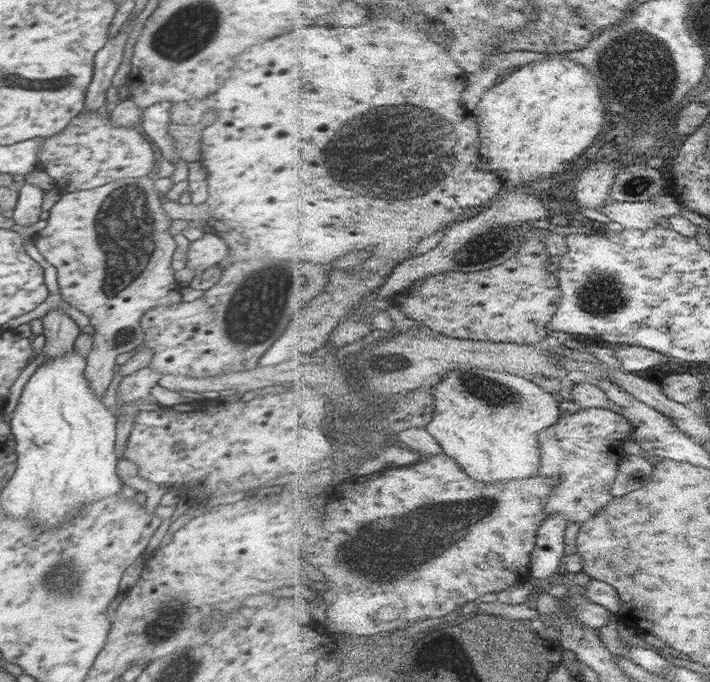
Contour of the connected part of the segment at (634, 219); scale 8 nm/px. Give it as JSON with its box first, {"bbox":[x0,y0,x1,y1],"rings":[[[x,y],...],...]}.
{"bbox":[599,194,683,230],"rings":[[[661,194],[651,201],[644,202],[622,202],[611,198],[607,206],[603,206],[599,211],[625,227],[648,230],[656,228],[662,218],[682,214],[683,205],[674,196]]]}

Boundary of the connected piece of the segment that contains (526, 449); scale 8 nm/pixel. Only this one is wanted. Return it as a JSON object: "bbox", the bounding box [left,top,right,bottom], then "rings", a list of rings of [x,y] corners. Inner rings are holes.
{"bbox":[426,367,562,485],"rings":[[[487,367],[486,369],[478,369],[478,368],[453,368],[453,371],[450,372],[448,375],[446,375],[446,378],[443,378],[443,381],[436,387],[431,389],[434,396],[436,397],[437,400],[437,409],[435,412],[435,419],[431,422],[428,428],[426,428],[429,433],[438,441],[438,443],[442,446],[444,452],[448,454],[449,456],[452,456],[452,459],[455,459],[464,469],[467,470],[468,473],[471,473],[472,478],[475,478],[476,480],[479,480],[480,482],[485,482],[487,485],[492,484],[495,482],[495,480],[514,480],[514,479],[532,479],[536,474],[539,474],[540,470],[543,468],[543,460],[542,460],[542,448],[540,448],[540,433],[542,433],[544,430],[551,428],[552,426],[555,426],[556,424],[559,424],[560,419],[562,417],[562,410],[560,410],[560,403],[561,399],[554,398],[554,394],[551,394],[550,392],[546,392],[542,386],[538,386],[536,382],[532,382],[532,379],[528,379],[527,377],[523,377],[522,375],[514,374],[511,371],[507,372],[502,372],[502,371],[496,371],[492,369],[491,367]],[[474,373],[475,374],[484,374],[488,378],[494,379],[494,382],[484,382],[484,386],[486,386],[486,398],[484,396],[478,396],[476,392],[478,392],[478,388],[472,388],[472,386],[468,386],[470,384],[470,378],[474,378]]]}

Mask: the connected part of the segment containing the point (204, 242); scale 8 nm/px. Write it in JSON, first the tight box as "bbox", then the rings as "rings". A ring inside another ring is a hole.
{"bbox":[184,232,228,274],"rings":[[[211,232],[204,233],[202,238],[190,241],[184,261],[187,262],[188,268],[193,268],[196,274],[200,274],[214,264],[224,263],[228,249],[226,241],[222,238]]]}

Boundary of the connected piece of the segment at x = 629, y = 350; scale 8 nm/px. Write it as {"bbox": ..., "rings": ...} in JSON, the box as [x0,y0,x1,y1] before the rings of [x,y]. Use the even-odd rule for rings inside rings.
{"bbox":[613,343,670,372],"rings":[[[621,343],[613,346],[616,351],[616,357],[622,362],[622,369],[630,372],[634,370],[650,370],[654,366],[667,364],[668,360],[670,360],[667,354],[648,347]]]}

